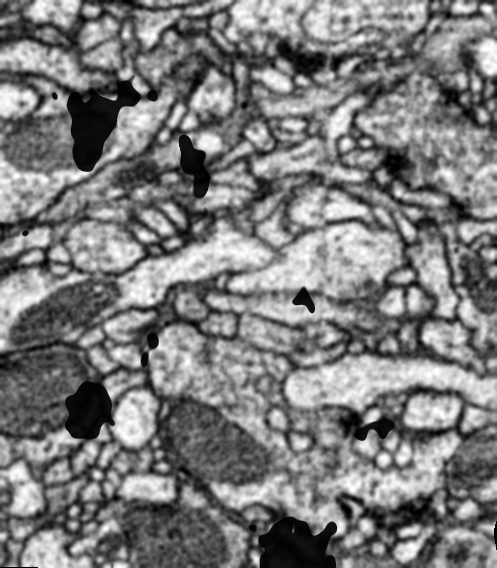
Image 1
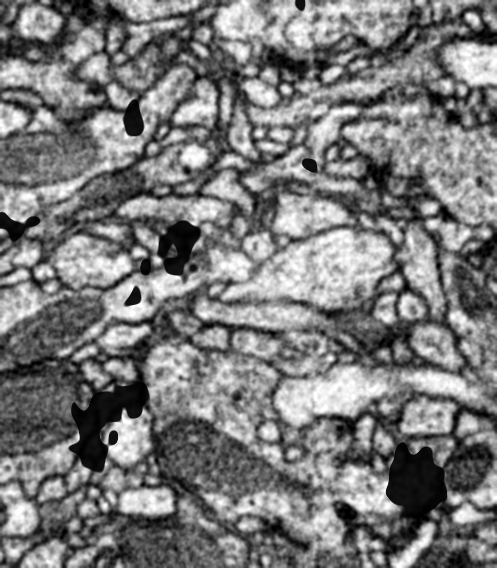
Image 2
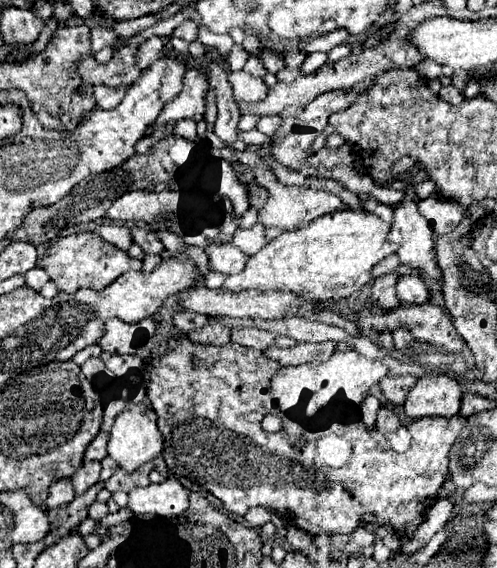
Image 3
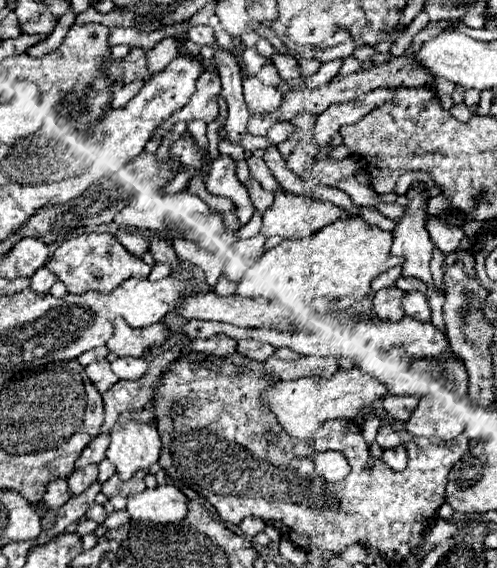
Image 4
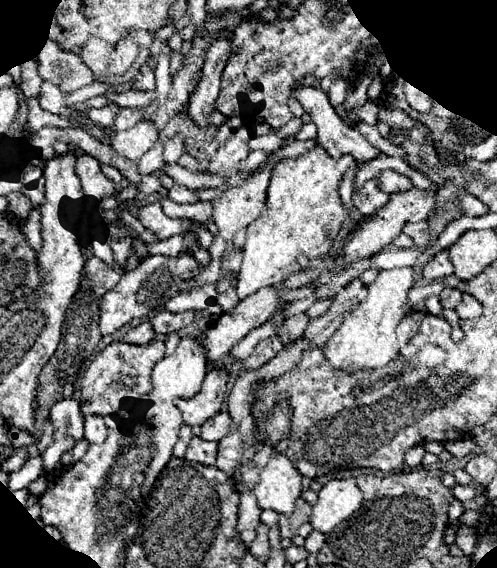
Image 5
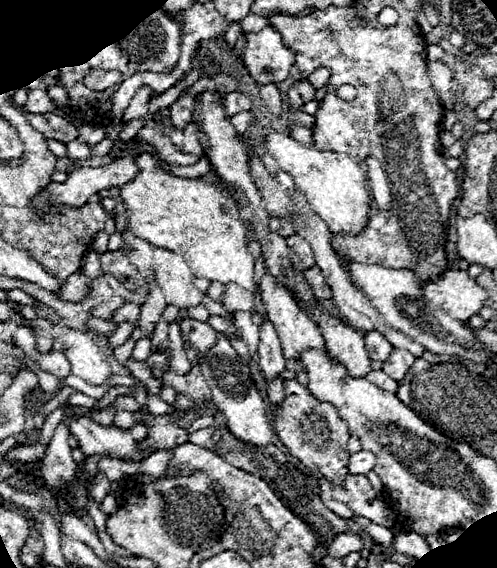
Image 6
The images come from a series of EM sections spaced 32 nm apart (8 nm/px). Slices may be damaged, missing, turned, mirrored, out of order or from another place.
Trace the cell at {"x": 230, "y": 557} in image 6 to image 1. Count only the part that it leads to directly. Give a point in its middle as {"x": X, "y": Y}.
{"x": 13, "y": 101}

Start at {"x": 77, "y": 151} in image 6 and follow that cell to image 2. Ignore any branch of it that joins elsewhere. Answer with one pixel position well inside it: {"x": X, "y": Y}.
{"x": 430, "y": 208}

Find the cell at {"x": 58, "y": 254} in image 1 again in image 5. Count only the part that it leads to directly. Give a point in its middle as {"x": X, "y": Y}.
{"x": 96, "y": 430}

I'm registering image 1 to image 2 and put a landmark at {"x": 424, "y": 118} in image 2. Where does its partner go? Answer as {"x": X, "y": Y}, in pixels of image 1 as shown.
{"x": 439, "y": 112}

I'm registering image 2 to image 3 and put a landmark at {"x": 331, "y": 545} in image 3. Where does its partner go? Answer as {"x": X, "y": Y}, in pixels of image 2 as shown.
{"x": 319, "y": 558}

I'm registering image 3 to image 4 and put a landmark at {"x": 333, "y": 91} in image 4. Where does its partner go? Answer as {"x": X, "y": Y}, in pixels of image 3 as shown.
{"x": 321, "y": 81}

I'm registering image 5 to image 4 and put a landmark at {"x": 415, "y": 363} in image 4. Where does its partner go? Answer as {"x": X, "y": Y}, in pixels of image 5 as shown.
{"x": 427, "y": 223}

